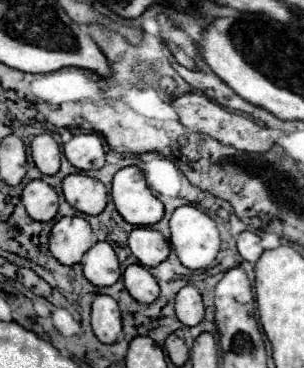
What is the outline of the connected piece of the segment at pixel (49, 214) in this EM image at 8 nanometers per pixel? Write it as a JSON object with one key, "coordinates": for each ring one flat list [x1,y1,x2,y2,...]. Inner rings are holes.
{"coordinates":[[31,180,21,194,21,202,27,214,37,222,49,222,55,218,57,200,59,198,55,190,43,180]]}

